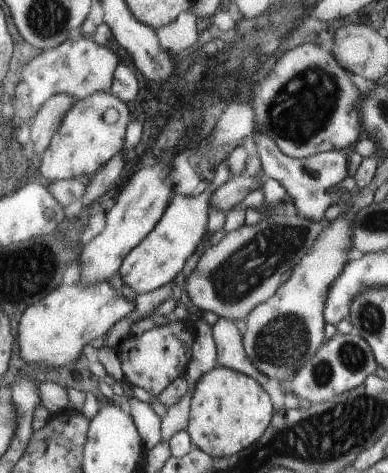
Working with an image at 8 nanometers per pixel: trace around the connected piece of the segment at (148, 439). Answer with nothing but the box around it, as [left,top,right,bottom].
[128,397,162,452]

